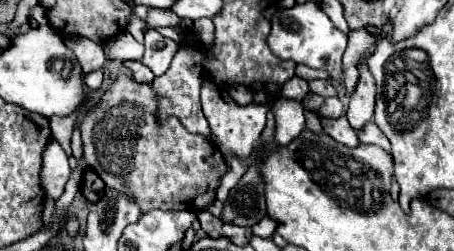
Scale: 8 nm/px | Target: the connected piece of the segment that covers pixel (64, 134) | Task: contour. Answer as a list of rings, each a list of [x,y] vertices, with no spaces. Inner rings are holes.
[[[85,96],[85,104],[81,104],[81,108],[77,108],[77,112],[73,112],[73,116],[67,116],[67,118],[51,116],[51,118],[49,118],[49,126],[51,126],[53,138],[61,144],[61,148],[65,148],[65,152],[68,156],[72,155],[71,148],[69,148],[69,142],[71,142],[71,134],[73,134],[75,122],[77,122],[79,114],[89,106],[89,102],[91,102],[91,98]]]

